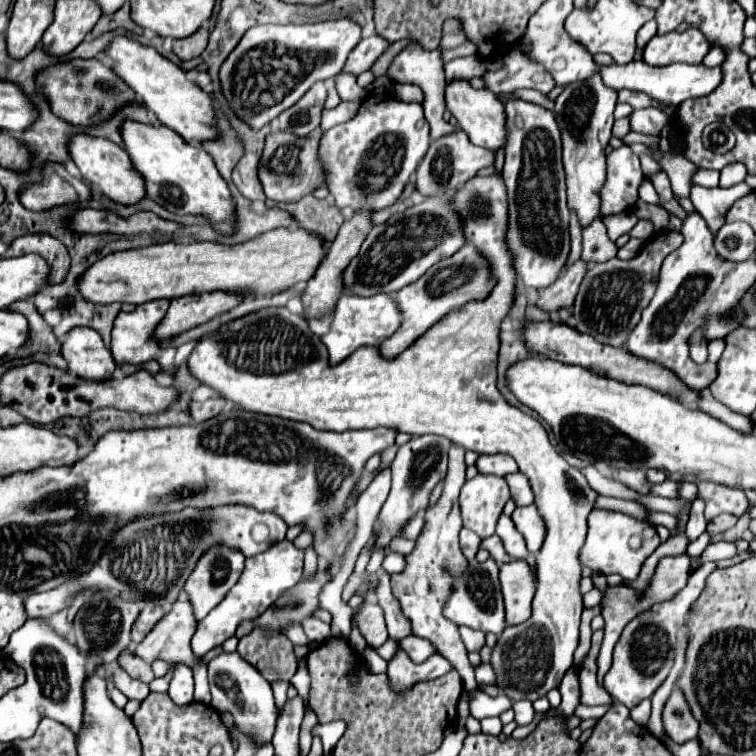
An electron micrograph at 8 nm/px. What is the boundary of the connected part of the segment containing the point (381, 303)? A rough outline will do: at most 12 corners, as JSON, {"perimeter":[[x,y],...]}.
{"perimeter":[[387,294],[341,296],[321,342],[335,366],[399,326]]}

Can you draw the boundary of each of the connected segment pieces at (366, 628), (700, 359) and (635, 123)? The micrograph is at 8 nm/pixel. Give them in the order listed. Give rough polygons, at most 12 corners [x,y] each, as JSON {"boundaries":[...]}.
{"boundaries":[[[365,602],[355,620],[371,648],[387,640],[379,604]],[[701,330],[691,338],[691,358],[707,362],[707,342]],[[635,110],[631,128],[661,136],[667,118],[661,110]]]}

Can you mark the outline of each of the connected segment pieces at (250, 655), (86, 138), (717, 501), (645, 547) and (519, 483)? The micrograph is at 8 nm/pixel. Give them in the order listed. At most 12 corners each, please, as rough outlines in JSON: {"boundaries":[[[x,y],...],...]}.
{"boundaries":[[[255,628],[237,652],[267,682],[297,670],[293,644]],[[77,134],[81,176],[113,202],[147,198],[143,176],[111,140]],[[715,482],[699,484],[705,518],[743,516],[749,508],[743,490]],[[593,510],[581,564],[625,580],[659,546],[649,522]],[[525,474],[505,476],[511,498],[517,506],[535,502],[533,490]]]}

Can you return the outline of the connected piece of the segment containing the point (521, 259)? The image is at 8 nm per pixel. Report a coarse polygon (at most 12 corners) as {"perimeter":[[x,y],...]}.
{"perimeter":[[505,104],[507,248],[527,288],[569,256],[561,132]]}

